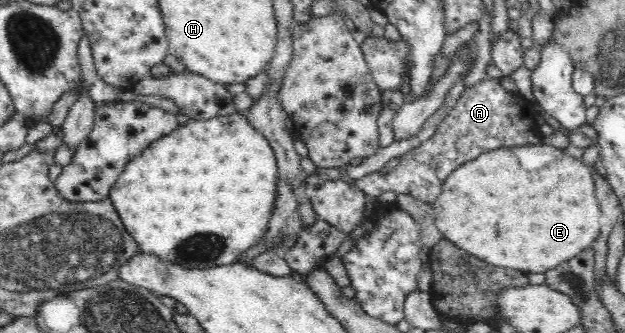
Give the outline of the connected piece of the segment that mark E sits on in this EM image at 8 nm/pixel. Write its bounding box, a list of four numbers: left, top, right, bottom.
[432,143,601,273]

